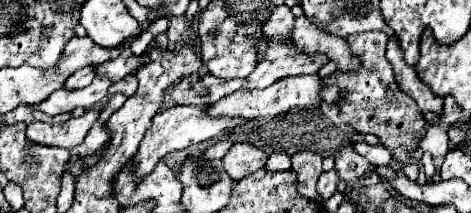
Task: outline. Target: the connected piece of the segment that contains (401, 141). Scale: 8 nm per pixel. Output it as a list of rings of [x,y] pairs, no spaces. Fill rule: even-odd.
[[[368,31],[368,33],[360,33],[360,35],[348,35],[346,37],[348,45],[350,45],[350,51],[352,55],[356,55],[360,59],[360,71],[352,71],[352,73],[332,73],[328,77],[322,79],[322,83],[326,85],[338,85],[340,91],[344,91],[344,103],[340,107],[340,117],[354,125],[358,131],[362,133],[370,133],[377,137],[380,137],[382,145],[390,149],[392,153],[392,159],[396,159],[400,165],[410,165],[414,163],[414,157],[418,161],[418,155],[420,155],[420,141],[424,139],[426,135],[426,121],[424,117],[420,115],[420,109],[416,107],[414,99],[408,99],[408,95],[404,95],[398,85],[396,85],[396,79],[394,79],[394,73],[392,73],[392,67],[388,63],[388,59],[384,57],[386,53],[386,43],[388,43],[388,35],[384,31]]]

